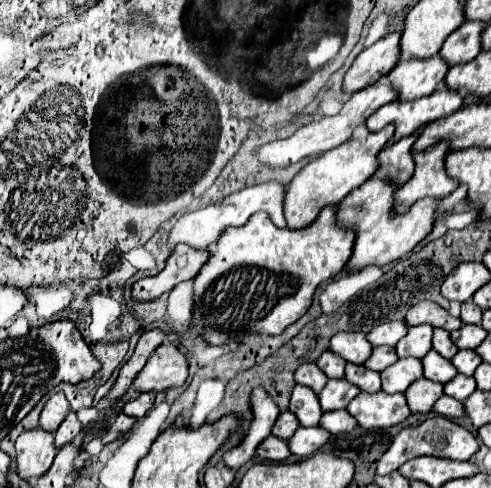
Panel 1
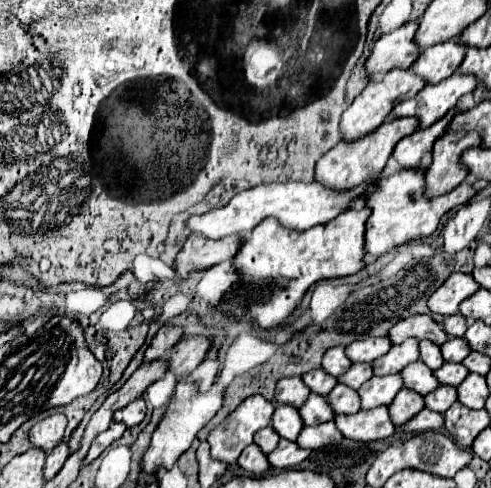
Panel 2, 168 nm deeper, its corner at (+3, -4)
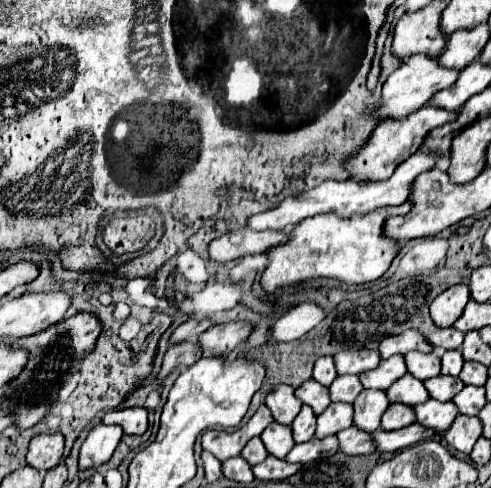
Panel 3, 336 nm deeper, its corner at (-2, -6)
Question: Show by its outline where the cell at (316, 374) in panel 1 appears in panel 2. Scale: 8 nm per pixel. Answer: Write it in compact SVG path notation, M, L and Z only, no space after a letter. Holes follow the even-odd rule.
M300 376L294 378L282 378L276 386L276 402L278 404L294 404L300 408L310 396L310 388L300 380Z

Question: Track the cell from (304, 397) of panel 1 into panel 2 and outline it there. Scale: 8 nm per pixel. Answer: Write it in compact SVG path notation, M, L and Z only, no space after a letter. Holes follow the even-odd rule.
M280 404L272 416L272 428L286 440L296 440L304 428L300 410L290 404Z

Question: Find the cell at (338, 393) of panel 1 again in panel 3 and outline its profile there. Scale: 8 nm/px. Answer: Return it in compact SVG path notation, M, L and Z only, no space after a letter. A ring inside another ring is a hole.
M303 406L301 412L297 414L297 418L293 420L293 426L291 426L293 440L297 444L307 442L307 440L313 438L313 434L315 434L315 420L317 420L317 416L313 416L311 410L307 410L307 406Z

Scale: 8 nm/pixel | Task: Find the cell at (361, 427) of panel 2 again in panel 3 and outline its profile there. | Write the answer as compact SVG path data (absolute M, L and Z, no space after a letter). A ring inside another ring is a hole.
M355 426L341 430L337 438L339 438L339 450L349 456L361 456L375 450L375 446L371 446L371 434L363 434L363 430L355 430Z

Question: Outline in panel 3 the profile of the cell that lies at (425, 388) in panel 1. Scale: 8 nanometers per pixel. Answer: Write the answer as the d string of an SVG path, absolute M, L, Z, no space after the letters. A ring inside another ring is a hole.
M389 406L381 418L381 428L383 430L399 430L409 424L413 424L415 416L411 414L409 406Z

